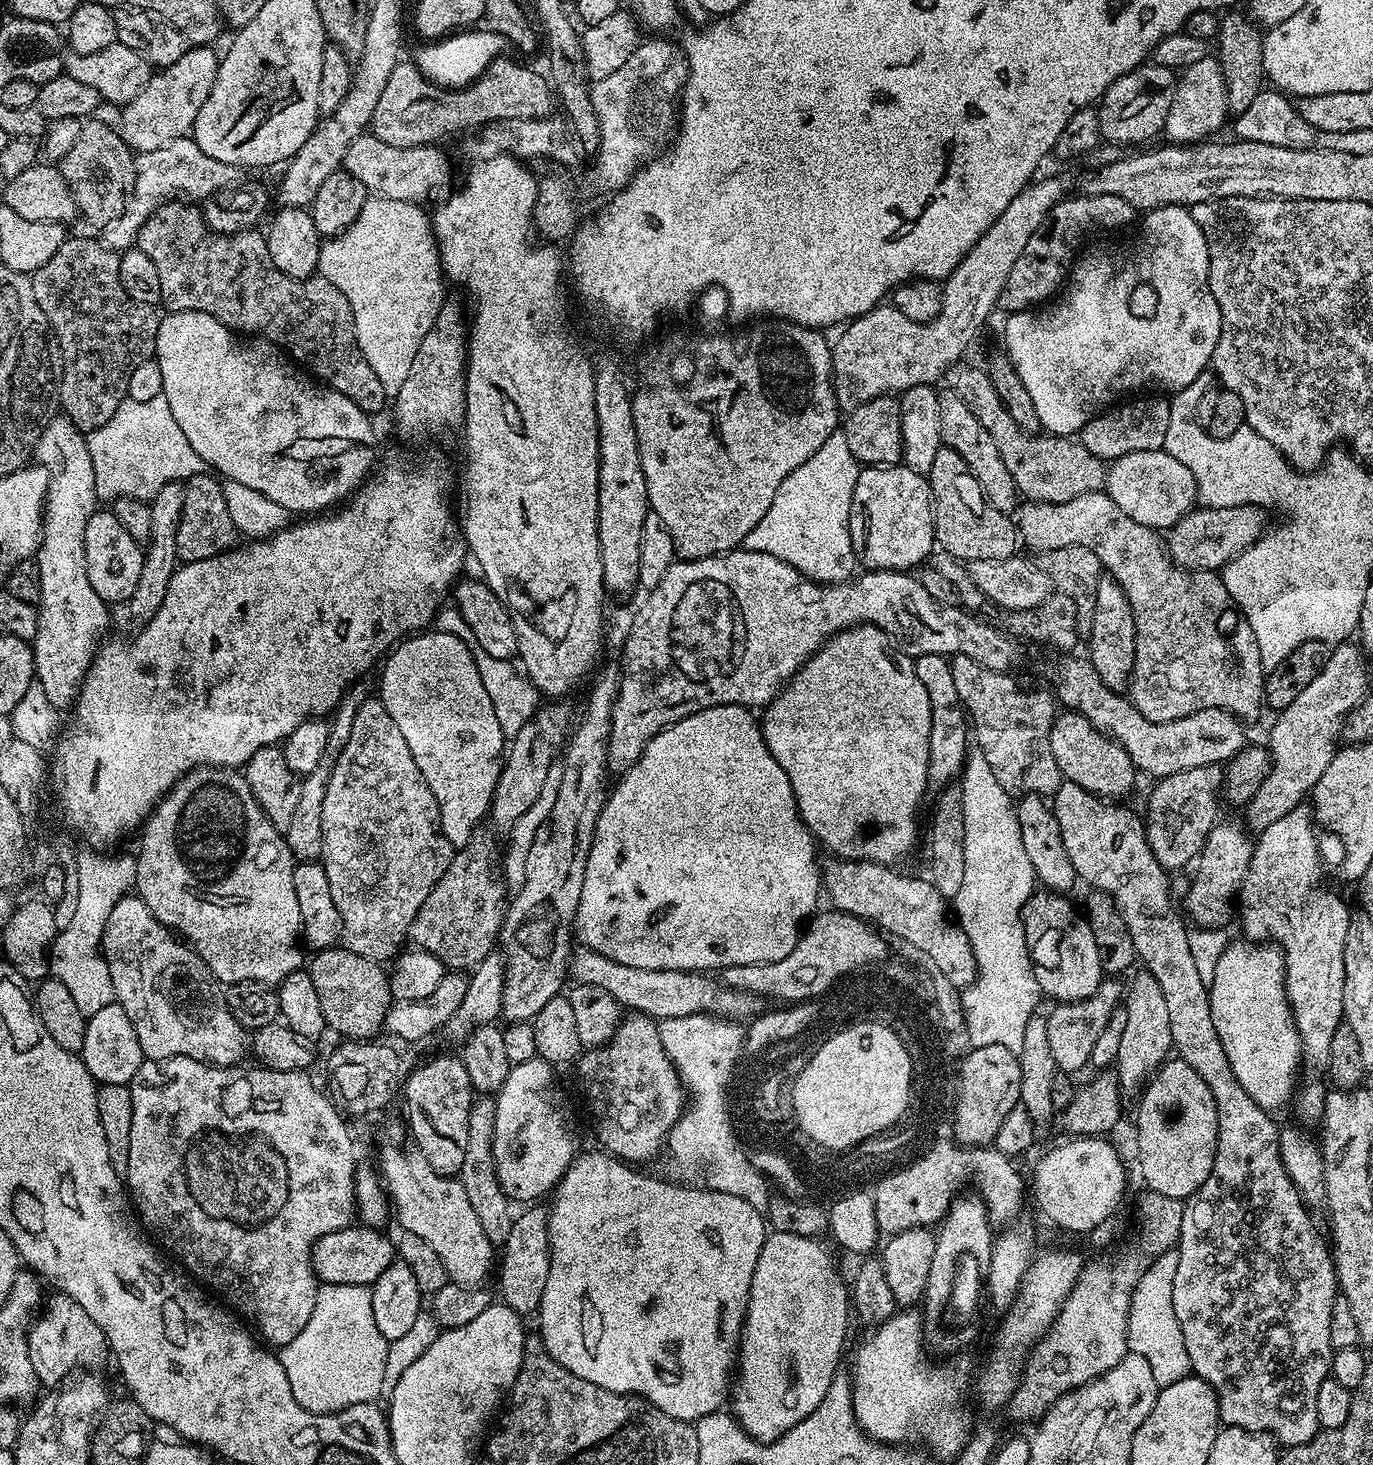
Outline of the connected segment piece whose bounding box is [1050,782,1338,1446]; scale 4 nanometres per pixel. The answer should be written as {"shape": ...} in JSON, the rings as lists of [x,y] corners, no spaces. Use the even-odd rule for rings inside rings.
{"shape":[[[1067,782],[1061,783],[1060,789],[1051,797],[1050,800],[1052,806],[1052,813],[1058,818],[1058,826],[1062,830],[1062,842],[1066,842],[1066,854],[1070,854],[1070,862],[1074,862],[1074,870],[1076,871],[1077,877],[1081,881],[1084,880],[1089,885],[1089,889],[1095,890],[1097,892],[1105,892],[1110,894],[1110,898],[1114,898],[1114,902],[1118,907],[1120,907],[1120,913],[1122,914],[1122,919],[1126,921],[1126,930],[1130,930],[1130,938],[1134,938],[1134,950],[1136,951],[1139,963],[1143,966],[1145,971],[1148,971],[1150,975],[1154,978],[1154,982],[1158,982],[1159,988],[1162,989],[1162,994],[1164,995],[1166,1006],[1168,1007],[1168,1013],[1170,1017],[1170,1034],[1172,1035],[1172,1046],[1175,1052],[1175,1055],[1179,1059],[1185,1060],[1190,1066],[1194,1066],[1194,1070],[1198,1070],[1198,1078],[1202,1078],[1202,1082],[1206,1082],[1206,1086],[1210,1086],[1210,1094],[1214,1094],[1214,1106],[1218,1110],[1218,1142],[1216,1143],[1216,1153],[1214,1154],[1214,1166],[1210,1170],[1210,1174],[1206,1178],[1206,1182],[1202,1182],[1202,1186],[1198,1186],[1198,1190],[1193,1196],[1189,1196],[1187,1200],[1184,1201],[1184,1213],[1182,1214],[1182,1230],[1180,1231],[1180,1238],[1178,1241],[1178,1270],[1175,1271],[1174,1279],[1174,1288],[1173,1288],[1173,1306],[1174,1306],[1174,1315],[1177,1318],[1178,1322],[1181,1324],[1182,1337],[1185,1339],[1186,1352],[1189,1354],[1189,1362],[1191,1364],[1191,1371],[1197,1376],[1201,1376],[1205,1382],[1207,1382],[1211,1388],[1214,1390],[1216,1395],[1216,1401],[1220,1407],[1220,1423],[1221,1425],[1230,1427],[1230,1428],[1245,1428],[1251,1432],[1268,1432],[1269,1434],[1276,1439],[1277,1445],[1280,1446],[1291,1446],[1293,1444],[1305,1444],[1310,1442],[1316,1437],[1317,1432],[1321,1431],[1320,1423],[1318,1422],[1318,1386],[1322,1386],[1322,1382],[1326,1379],[1329,1379],[1330,1369],[1332,1367],[1332,1354],[1333,1346],[1330,1342],[1330,1314],[1332,1313],[1332,1308],[1336,1305],[1338,1299],[1338,1285],[1336,1283],[1336,1269],[1332,1267],[1332,1258],[1327,1248],[1327,1245],[1320,1241],[1320,1236],[1316,1233],[1316,1228],[1312,1225],[1312,1216],[1310,1213],[1309,1205],[1305,1204],[1303,1198],[1300,1196],[1300,1191],[1295,1188],[1292,1184],[1292,1179],[1286,1174],[1284,1169],[1284,1163],[1280,1157],[1280,1128],[1278,1124],[1275,1124],[1271,1120],[1269,1113],[1262,1106],[1258,1106],[1258,1102],[1254,1102],[1254,1098],[1250,1098],[1250,1094],[1246,1094],[1246,1090],[1242,1090],[1242,1086],[1238,1086],[1238,1082],[1234,1078],[1234,1070],[1230,1070],[1230,1062],[1226,1062],[1226,1050],[1222,1050],[1222,1042],[1218,1042],[1218,1030],[1214,1030],[1214,1020],[1210,1018],[1210,998],[1208,997],[1208,985],[1202,982],[1202,978],[1198,975],[1198,969],[1194,966],[1194,958],[1190,955],[1190,938],[1188,937],[1190,928],[1186,923],[1185,917],[1181,915],[1178,911],[1176,913],[1176,908],[1172,905],[1172,892],[1168,889],[1168,876],[1169,873],[1162,867],[1158,862],[1158,858],[1154,858],[1154,854],[1150,850],[1148,845],[1148,836],[1144,832],[1144,822],[1143,819],[1138,815],[1135,816],[1128,808],[1123,808],[1125,805],[1120,802],[1109,802],[1101,797],[1090,794],[1086,790],[1082,790],[1082,786],[1077,784],[1070,784]]]}

